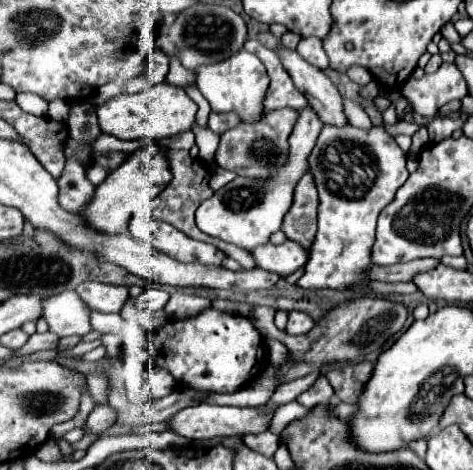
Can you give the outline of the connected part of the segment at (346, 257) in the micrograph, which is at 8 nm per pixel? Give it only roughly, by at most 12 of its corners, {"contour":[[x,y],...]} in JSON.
{"contour":[[323,126],[307,290],[369,284],[379,212],[407,180],[383,130]]}

